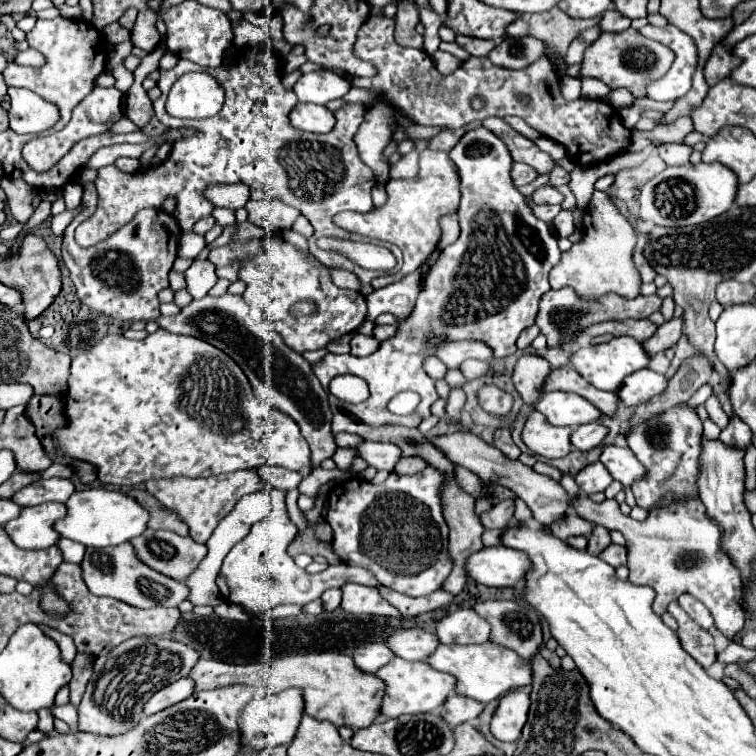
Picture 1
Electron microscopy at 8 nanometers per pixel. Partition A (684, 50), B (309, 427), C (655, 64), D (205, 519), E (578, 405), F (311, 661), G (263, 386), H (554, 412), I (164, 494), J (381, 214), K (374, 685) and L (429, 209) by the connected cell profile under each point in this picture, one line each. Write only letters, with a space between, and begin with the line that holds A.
A
B G
C
D I
E H
F K
J L

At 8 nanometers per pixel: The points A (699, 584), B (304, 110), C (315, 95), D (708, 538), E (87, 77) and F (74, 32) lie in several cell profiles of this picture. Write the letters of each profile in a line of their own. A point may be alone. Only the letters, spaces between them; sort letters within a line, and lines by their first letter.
A D
B
C
E F

